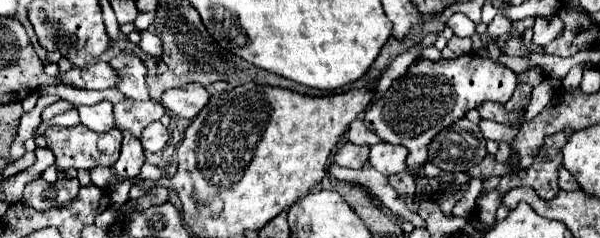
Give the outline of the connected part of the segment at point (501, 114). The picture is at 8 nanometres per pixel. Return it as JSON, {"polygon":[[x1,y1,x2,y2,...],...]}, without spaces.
{"polygon":[[482,105,478,111,480,111,482,119,490,119,490,121,498,121,498,123,516,123,522,115,522,113,506,113,502,105]]}

